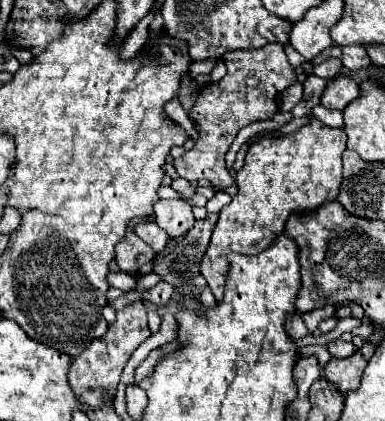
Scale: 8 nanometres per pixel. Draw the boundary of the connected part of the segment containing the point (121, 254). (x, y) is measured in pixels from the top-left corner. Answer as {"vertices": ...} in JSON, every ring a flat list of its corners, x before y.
{"vertices":[[128,231,124,241,116,245,116,263,120,271,126,275,138,277,140,267,152,261,152,257,154,257,154,251,148,245,144,245,132,231]]}

